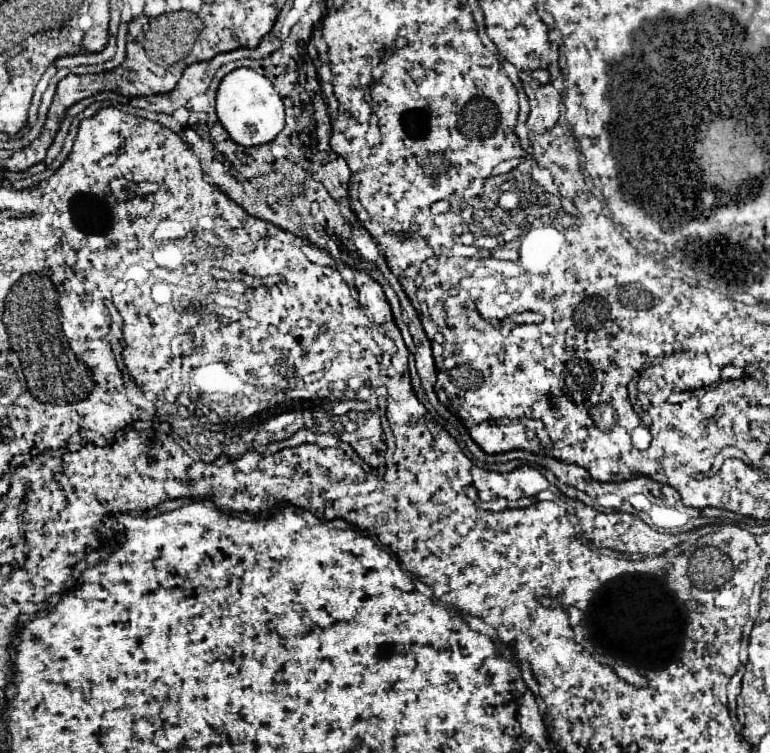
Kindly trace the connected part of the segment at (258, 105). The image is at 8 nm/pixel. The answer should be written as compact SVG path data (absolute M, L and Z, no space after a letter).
M248 67L234 69L220 81L216 91L216 115L230 139L242 147L270 143L284 129L282 97L264 75Z

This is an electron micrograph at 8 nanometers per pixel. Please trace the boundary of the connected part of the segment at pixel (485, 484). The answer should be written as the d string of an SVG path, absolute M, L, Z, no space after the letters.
M472 467L472 485L476 487L480 501L492 501L498 497L516 501L522 497L534 497L544 489L554 489L548 479L532 467L518 467L510 473L492 473Z

